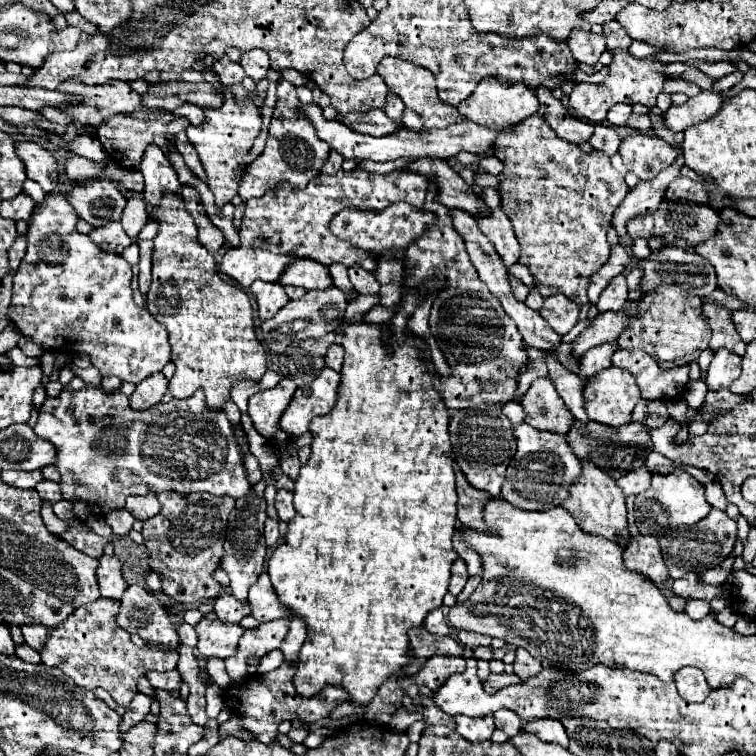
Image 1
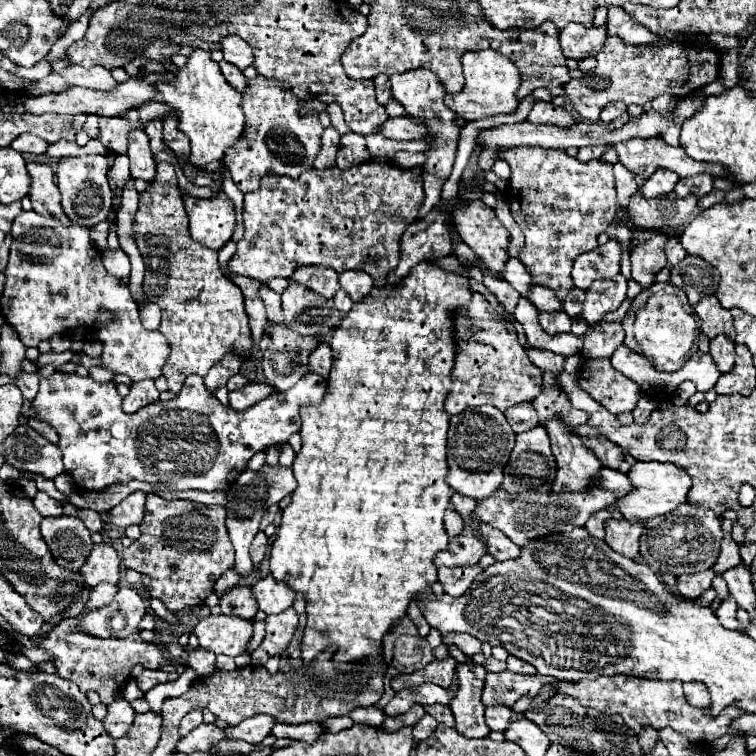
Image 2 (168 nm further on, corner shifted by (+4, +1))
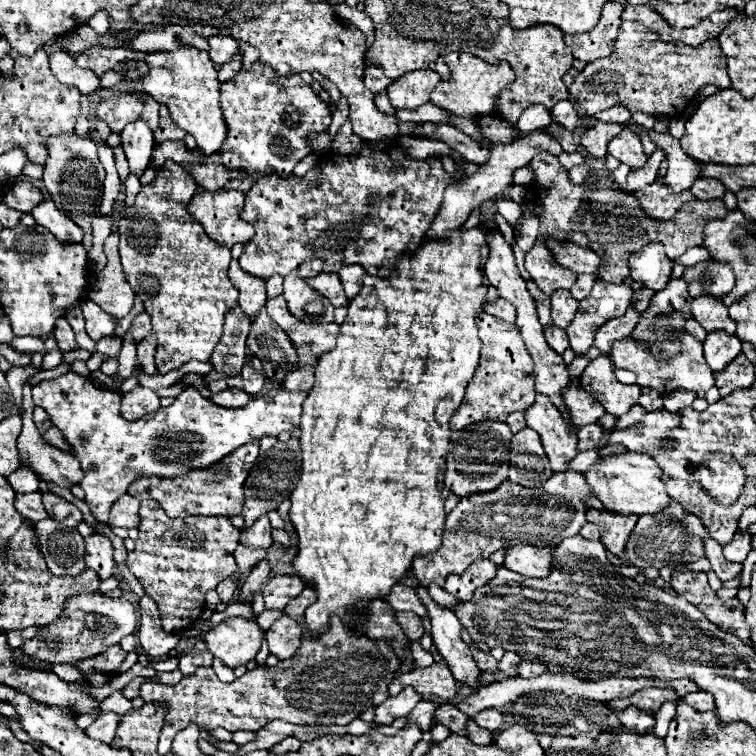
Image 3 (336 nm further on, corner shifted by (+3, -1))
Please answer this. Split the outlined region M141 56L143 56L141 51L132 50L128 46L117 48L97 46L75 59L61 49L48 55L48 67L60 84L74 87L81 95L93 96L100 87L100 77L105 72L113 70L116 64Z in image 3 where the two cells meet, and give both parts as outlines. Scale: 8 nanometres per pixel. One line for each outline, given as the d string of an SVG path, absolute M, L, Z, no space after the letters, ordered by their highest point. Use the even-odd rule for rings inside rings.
M128 46L117 48L93 47L75 58L75 63L81 68L92 70L97 77L102 77L105 72L113 70L116 64L141 58L141 51L132 50Z
M62 49L48 55L48 67L60 84L74 87L81 95L93 96L100 87L100 77L92 70L77 66L75 59Z

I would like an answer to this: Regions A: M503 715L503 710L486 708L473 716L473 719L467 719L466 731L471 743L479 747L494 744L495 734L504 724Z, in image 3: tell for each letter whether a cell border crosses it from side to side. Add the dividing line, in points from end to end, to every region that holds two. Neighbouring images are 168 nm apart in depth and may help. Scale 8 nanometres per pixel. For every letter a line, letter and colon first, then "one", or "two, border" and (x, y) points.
A: two, border (471, 719), (480, 727), (484, 727), (494, 734)

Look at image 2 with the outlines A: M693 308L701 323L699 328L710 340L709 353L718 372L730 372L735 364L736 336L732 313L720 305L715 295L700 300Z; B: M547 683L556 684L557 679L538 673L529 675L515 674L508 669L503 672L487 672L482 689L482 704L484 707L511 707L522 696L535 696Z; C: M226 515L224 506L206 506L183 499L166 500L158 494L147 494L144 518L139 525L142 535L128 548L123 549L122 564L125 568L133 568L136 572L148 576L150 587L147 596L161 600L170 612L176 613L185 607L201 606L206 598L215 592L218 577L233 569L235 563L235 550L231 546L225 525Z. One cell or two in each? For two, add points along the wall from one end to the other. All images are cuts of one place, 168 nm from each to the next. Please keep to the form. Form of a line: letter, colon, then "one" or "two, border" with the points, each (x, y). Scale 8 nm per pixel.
A: two, border (710, 340), (719, 334), (723, 334), (734, 341)
B: one
C: one

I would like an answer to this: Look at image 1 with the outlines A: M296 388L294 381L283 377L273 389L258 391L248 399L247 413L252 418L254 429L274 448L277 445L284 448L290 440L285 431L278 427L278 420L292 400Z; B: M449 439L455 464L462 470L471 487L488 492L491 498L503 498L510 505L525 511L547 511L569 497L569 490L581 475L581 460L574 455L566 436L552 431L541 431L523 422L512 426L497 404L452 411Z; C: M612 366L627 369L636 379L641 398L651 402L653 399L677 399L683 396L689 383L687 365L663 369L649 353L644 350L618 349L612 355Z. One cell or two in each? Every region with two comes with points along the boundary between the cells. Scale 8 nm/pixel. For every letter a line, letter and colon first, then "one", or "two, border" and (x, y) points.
A: one
B: two, border (513, 426), (516, 449), (506, 467), (499, 497)
C: one

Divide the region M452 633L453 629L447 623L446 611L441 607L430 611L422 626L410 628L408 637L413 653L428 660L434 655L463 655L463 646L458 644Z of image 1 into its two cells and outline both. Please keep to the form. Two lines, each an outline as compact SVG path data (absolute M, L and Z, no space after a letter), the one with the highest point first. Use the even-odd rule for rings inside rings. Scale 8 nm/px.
M443 607L430 611L429 615L426 615L422 626L430 634L436 636L449 636L453 633L453 629L451 629L449 623L447 623L446 611Z
M423 626L410 628L408 637L413 653L418 657L426 657L426 660L434 655L461 656L464 653L463 646L458 644L454 635L436 636L426 631Z

